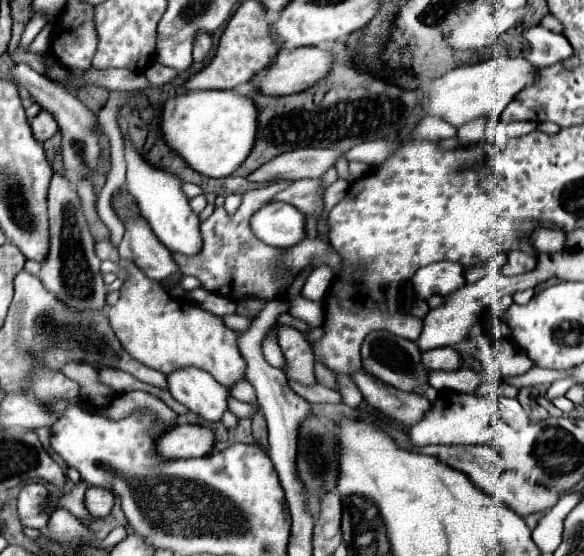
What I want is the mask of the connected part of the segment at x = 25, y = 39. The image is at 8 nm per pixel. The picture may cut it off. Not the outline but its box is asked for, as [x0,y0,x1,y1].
[20,16,47,49]

